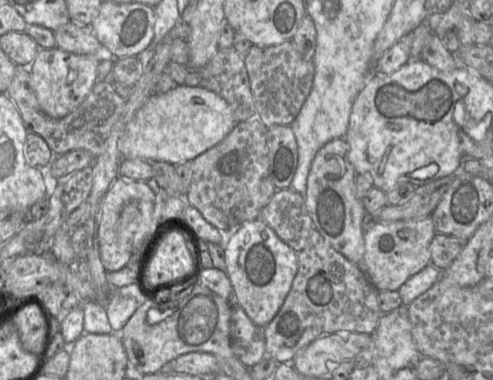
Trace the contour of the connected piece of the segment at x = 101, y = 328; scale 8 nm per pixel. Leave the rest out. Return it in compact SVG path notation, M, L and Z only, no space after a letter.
M113 291L107 303L81 301L84 313L83 331L91 334L110 334L122 330L139 307L133 297L124 297Z

